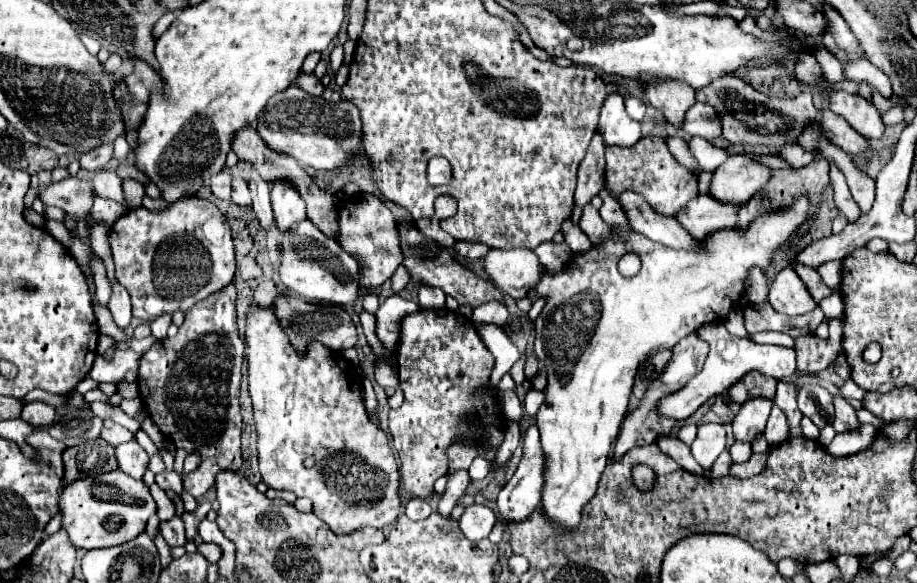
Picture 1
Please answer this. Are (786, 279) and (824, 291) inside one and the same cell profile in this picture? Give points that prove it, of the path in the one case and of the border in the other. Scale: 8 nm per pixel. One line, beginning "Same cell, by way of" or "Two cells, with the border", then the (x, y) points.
Two cells, with the border (794, 265), (795, 272), (801, 277), (801, 280), (803, 280), (805, 286), (807, 286), (807, 290), (815, 299), (815, 302), (818, 303)

